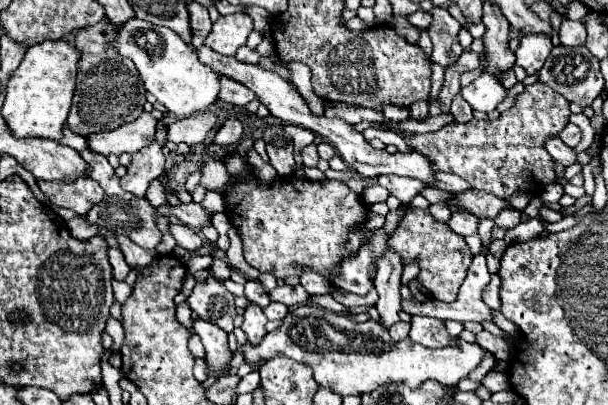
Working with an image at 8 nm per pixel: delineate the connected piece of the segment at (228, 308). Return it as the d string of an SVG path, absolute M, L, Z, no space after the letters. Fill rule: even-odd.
M215 259L213 273L209 273L207 283L197 283L187 299L187 303L197 313L199 319L221 327L225 333L233 331L235 319L233 295L221 285L221 279L229 279L229 275L231 275L229 265L221 259Z

